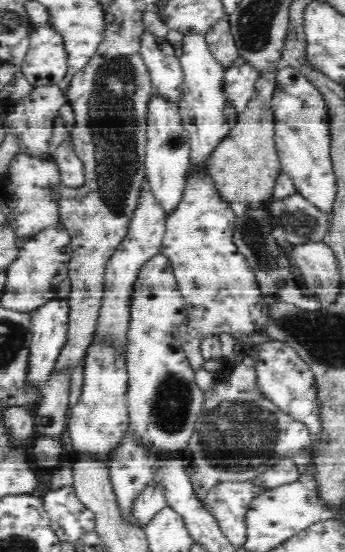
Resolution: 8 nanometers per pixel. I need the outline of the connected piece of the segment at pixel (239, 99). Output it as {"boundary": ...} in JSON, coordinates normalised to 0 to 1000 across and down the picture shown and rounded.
{"boundary":[[[716,111],[690,121],[678,120],[672,125],[655,125],[649,139],[655,174],[684,192],[693,208],[736,172],[739,150],[754,139],[754,127]]]}

